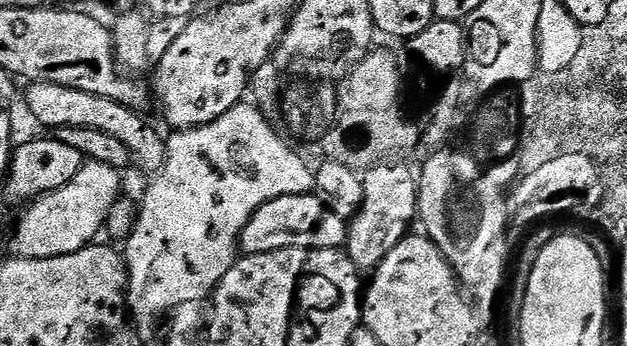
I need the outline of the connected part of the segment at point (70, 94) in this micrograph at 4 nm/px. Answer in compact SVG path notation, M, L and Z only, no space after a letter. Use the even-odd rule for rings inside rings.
M34 82L28 87L25 102L29 105L29 114L41 126L60 128L95 128L107 132L107 136L115 136L115 140L123 140L131 155L132 165L138 166L148 176L156 176L163 168L167 157L167 142L149 122L141 119L142 115L130 106L119 104L107 96L95 96L91 92L79 92L75 88L67 88L63 84L47 84Z

